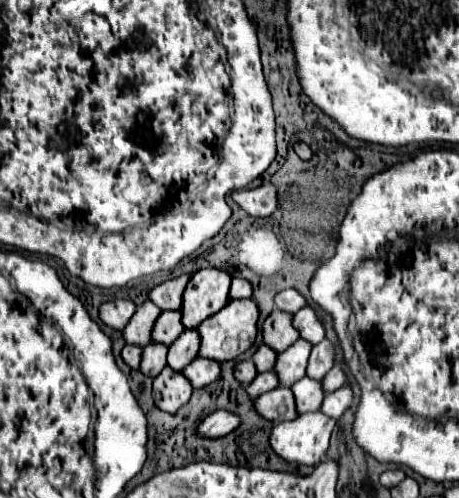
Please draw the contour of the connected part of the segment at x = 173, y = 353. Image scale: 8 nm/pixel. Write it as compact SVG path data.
M194 329L180 333L180 337L168 347L168 367L172 367L174 371L184 369L190 361L196 359L198 347L200 347L200 337Z

